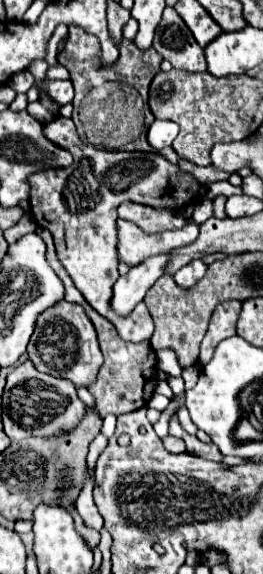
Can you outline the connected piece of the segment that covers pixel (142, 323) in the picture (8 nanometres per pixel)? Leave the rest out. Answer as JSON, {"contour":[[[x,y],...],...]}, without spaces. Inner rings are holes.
{"contour":[[[62,116],[44,126],[44,136],[56,146],[68,150],[74,162],[68,168],[42,170],[28,176],[30,210],[36,224],[54,236],[58,258],[62,260],[76,288],[100,316],[114,324],[118,336],[126,342],[150,340],[154,334],[154,322],[144,302],[128,316],[118,316],[110,308],[112,286],[118,280],[116,208],[128,200],[154,208],[180,210],[190,200],[198,200],[200,184],[192,176],[180,174],[178,166],[170,164],[158,154],[106,152],[88,146],[80,140],[74,122]]]}

